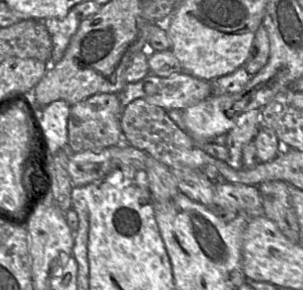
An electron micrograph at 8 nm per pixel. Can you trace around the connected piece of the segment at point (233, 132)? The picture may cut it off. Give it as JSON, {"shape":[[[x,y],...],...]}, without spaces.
{"shape":[[[260,109],[250,110],[241,115],[235,126],[226,133],[225,146],[229,151],[226,163],[235,170],[243,169],[242,150],[256,136],[260,125]]]}

